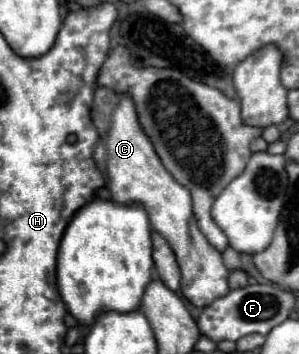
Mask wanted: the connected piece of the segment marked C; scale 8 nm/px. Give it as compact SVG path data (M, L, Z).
M97 88L93 100L93 124L99 132L99 152L95 150L95 162L103 162L103 174L107 178L107 188L111 198L119 204L141 204L149 214L149 224L157 230L177 256L181 270L181 294L197 308L209 306L213 300L227 296L227 276L229 270L207 238L197 228L197 220L191 208L191 194L181 186L161 164L153 150L151 140L143 134L133 100L125 94L115 94L107 88Z

